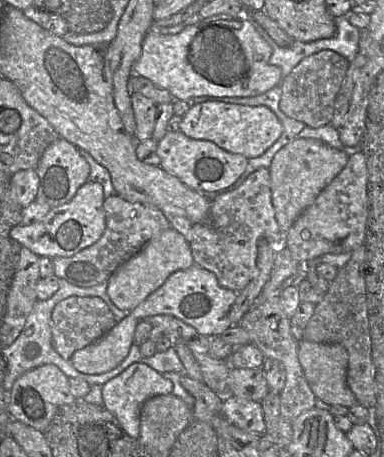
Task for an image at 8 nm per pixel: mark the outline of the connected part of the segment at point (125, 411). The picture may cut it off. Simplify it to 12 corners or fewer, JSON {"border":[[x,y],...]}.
{"border":[[136,362],[102,385],[103,406],[125,432],[140,435],[143,404],[173,391]]}

